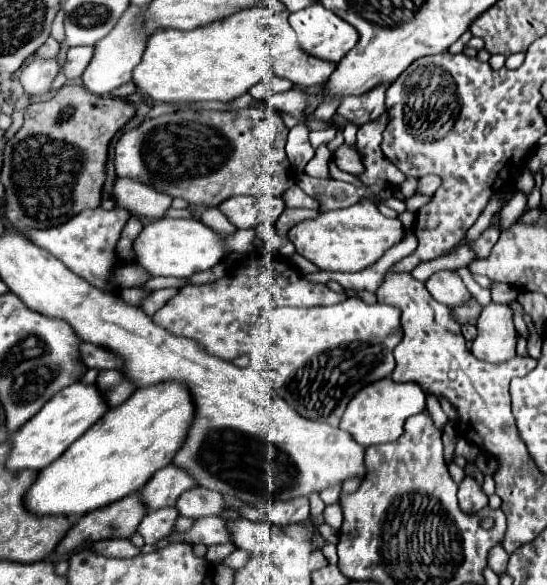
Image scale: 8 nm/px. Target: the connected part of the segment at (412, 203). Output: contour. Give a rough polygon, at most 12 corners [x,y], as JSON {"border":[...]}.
{"border":[[417,194],[405,199],[408,211],[416,213],[432,196]]}

